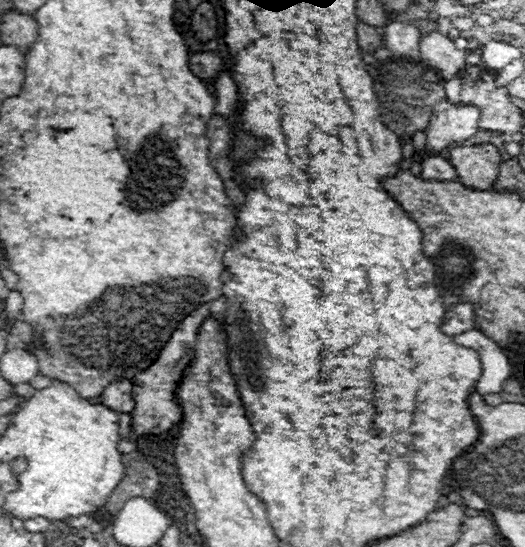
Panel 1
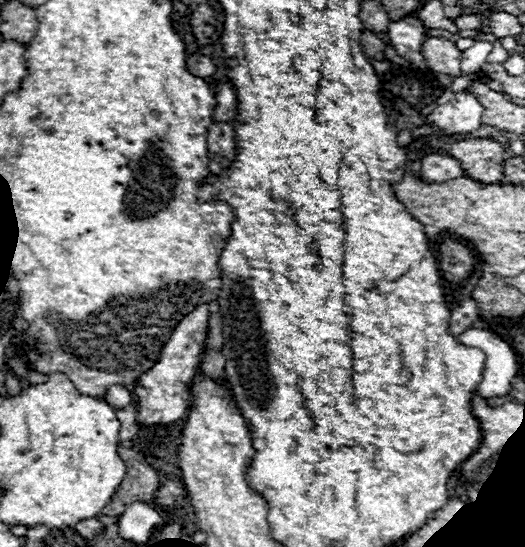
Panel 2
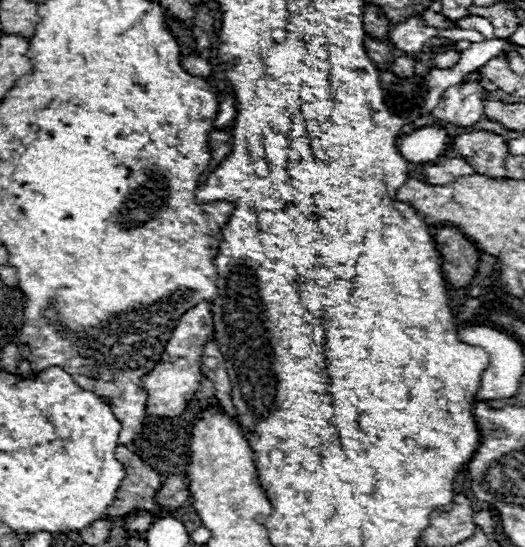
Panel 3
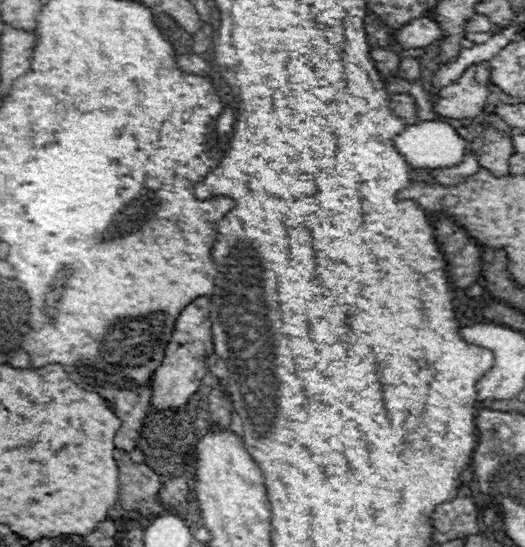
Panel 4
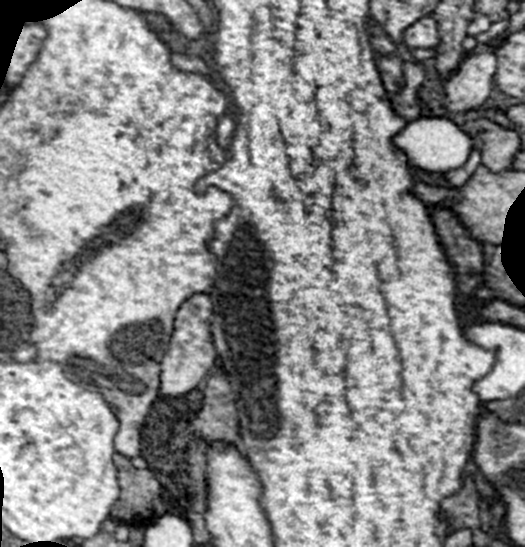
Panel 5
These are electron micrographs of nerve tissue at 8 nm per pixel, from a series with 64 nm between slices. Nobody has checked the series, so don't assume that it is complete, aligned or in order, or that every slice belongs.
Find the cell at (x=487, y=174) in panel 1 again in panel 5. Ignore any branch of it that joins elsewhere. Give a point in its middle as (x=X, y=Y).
(x=498, y=146)

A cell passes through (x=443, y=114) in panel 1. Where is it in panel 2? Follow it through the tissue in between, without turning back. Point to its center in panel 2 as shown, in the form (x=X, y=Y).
(x=457, y=113)

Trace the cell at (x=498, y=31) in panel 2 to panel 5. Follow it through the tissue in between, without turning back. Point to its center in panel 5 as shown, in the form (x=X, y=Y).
(x=492, y=2)

